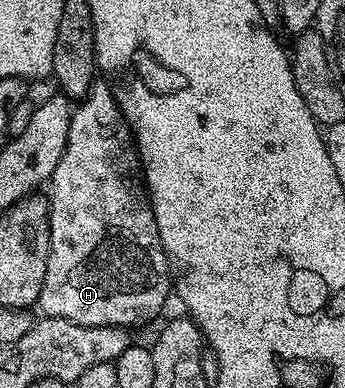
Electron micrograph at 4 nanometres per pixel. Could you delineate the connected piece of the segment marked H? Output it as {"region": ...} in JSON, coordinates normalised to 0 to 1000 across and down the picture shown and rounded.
{"region":[[[275,204],[255,242],[223,260],[203,291],[197,325],[197,376],[186,376],[186,407],[174,407],[174,428],[151,448],[139,469],[139,513],[145,521],[145,652],[139,655],[139,698],[128,706],[128,747],[116,747],[107,791],[122,794],[125,817],[159,814],[197,830],[220,830],[232,840],[325,840],[328,845],[386,848],[386,835],[412,835],[435,825],[481,784],[481,760],[499,753],[493,678],[481,673],[481,647],[464,624],[464,603],[452,582],[446,544],[417,472],[412,425],[400,410],[400,374],[388,369],[388,345],[365,317],[359,294],[342,281],[330,237],[304,204]]]}

